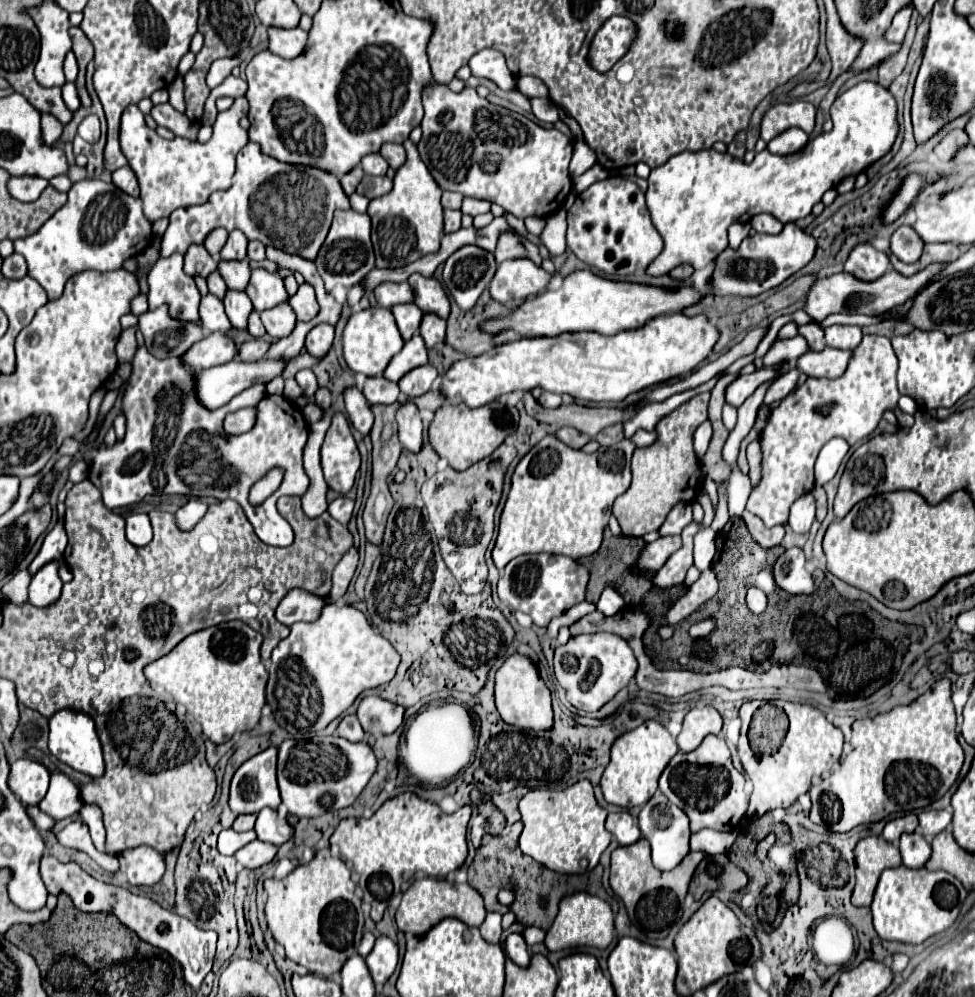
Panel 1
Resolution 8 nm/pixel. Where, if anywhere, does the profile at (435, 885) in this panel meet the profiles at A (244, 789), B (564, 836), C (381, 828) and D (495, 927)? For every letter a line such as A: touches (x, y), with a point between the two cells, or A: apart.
A: apart
B: apart
C: touches (426, 877)
D: touches (484, 920)

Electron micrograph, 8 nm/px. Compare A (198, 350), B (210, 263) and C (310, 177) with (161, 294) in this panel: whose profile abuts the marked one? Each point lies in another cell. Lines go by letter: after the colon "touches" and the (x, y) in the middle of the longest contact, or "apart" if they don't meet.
A: apart
B: touches (184, 270)
C: touches (173, 254)

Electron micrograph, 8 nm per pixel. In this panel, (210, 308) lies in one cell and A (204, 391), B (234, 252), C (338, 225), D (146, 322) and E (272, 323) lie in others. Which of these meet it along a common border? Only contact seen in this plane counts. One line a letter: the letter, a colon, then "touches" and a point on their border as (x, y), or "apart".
A: apart
B: apart
C: apart
D: touches (202, 327)
E: apart

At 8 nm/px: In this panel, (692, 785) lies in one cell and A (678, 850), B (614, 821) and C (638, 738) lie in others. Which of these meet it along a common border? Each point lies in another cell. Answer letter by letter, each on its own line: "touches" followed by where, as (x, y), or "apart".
A: touches (681, 810)
B: apart
C: touches (663, 770)

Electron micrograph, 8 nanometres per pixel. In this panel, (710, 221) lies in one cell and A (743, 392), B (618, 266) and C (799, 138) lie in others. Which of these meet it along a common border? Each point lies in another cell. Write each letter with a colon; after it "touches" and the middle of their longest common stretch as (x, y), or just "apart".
A: apart
B: touches (655, 228)
C: touches (788, 154)

